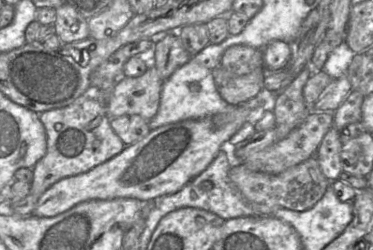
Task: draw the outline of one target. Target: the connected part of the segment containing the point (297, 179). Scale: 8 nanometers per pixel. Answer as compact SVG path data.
M312 156L277 175L252 171L240 163L231 167L229 177L249 203L295 211L311 209L321 200L331 183L321 171L316 156Z

